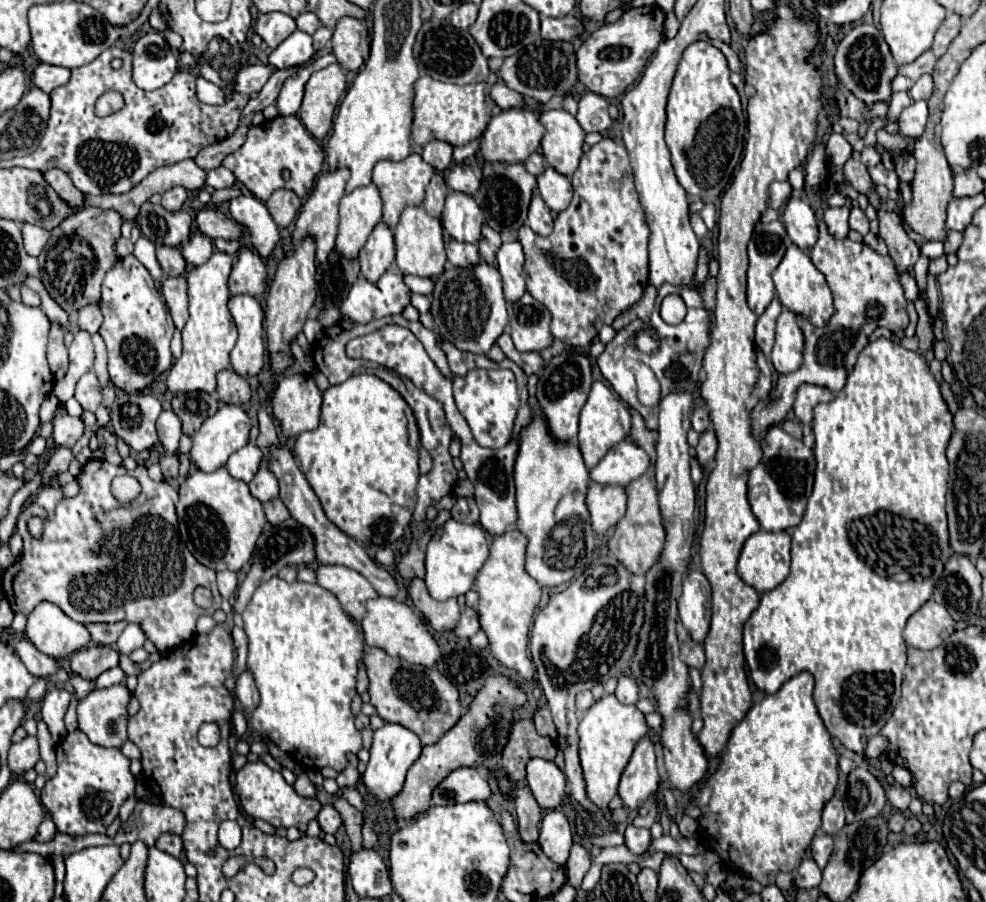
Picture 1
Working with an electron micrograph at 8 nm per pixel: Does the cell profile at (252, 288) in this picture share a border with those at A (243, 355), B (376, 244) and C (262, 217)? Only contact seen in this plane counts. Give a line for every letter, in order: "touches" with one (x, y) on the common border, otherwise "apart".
A: touches (246, 294)
B: apart
C: touches (258, 254)

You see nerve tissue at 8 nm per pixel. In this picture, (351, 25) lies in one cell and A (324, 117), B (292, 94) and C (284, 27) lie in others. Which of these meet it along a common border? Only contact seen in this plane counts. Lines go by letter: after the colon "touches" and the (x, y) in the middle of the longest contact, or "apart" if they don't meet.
A: touches (342, 68)
B: touches (333, 54)
C: apart

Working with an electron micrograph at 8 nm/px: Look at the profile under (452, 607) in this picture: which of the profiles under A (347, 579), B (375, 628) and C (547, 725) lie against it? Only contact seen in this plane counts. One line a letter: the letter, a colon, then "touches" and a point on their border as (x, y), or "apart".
A: apart
B: touches (421, 616)
C: apart

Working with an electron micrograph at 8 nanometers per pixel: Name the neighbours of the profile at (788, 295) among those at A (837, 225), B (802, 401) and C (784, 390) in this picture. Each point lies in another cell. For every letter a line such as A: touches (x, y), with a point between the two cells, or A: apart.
A: apart
B: apart
C: touches (826, 283)

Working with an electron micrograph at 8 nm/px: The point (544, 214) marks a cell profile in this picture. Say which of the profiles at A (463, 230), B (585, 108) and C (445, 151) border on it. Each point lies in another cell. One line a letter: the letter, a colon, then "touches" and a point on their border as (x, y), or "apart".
A: apart
B: apart
C: apart

